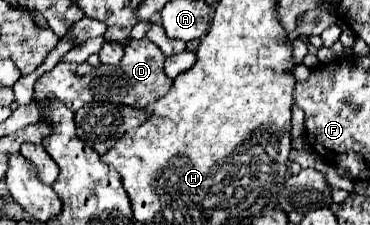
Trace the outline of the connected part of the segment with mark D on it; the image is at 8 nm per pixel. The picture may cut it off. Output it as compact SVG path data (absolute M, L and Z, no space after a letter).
M144 36L140 40L126 44L124 58L120 60L118 66L102 64L102 66L94 68L88 62L84 62L84 64L64 64L64 62L56 64L56 68L52 68L50 72L46 72L38 78L38 82L34 86L34 96L42 108L44 108L44 104L48 104L48 98L56 98L74 112L92 100L144 108L144 106L156 102L158 98L162 98L172 86L172 80L166 78L162 64L164 64L162 50L152 40L148 40Z

